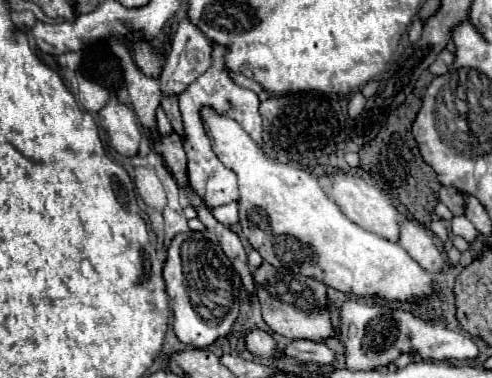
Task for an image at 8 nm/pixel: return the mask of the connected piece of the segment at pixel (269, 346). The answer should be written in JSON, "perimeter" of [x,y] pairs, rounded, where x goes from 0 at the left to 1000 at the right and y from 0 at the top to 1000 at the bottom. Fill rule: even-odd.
{"perimeter":[[[514,873],[498,889],[498,910],[502,910],[502,926],[510,937],[522,937],[522,942],[539,942],[539,947],[551,947],[559,937],[559,899],[535,878],[535,873]]]}

